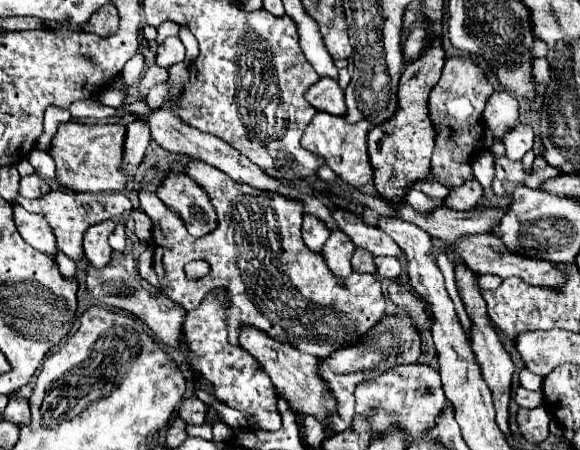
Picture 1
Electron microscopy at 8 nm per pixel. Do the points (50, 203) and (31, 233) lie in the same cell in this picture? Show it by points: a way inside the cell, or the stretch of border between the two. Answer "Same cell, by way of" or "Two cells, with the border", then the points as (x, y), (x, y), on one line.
Two cells, with the border (15, 204), (22, 205), (24, 209), (32, 213), (43, 215), (52, 228), (57, 246)

